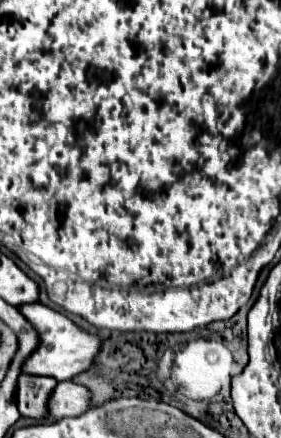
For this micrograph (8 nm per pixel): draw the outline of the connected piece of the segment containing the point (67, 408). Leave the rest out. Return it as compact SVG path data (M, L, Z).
M59 382L53 396L49 398L51 418L59 420L65 416L81 416L93 406L93 396L87 388L75 382Z

